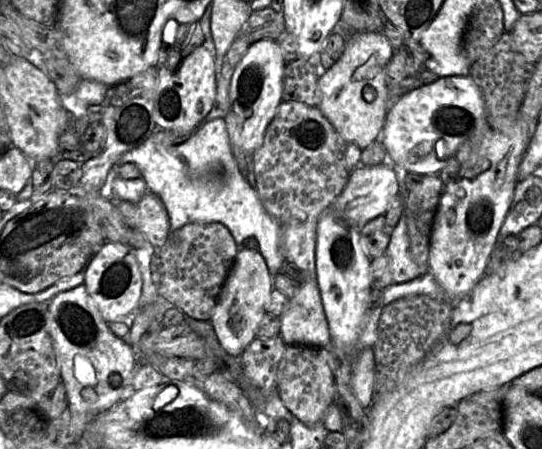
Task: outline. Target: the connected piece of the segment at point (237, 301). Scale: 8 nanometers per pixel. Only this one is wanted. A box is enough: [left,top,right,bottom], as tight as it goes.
[210,245,274,357]

